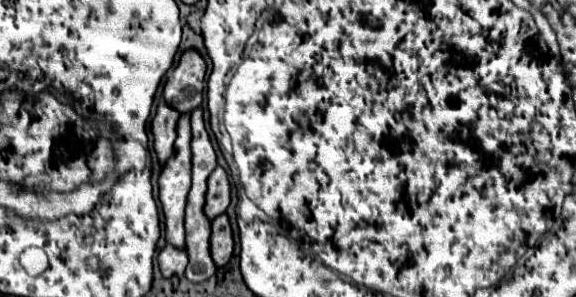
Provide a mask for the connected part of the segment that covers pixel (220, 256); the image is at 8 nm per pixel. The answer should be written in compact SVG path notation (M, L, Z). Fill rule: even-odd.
M223 213L213 219L213 233L211 233L211 255L215 257L217 267L229 263L233 253L233 231L229 223L229 215Z

